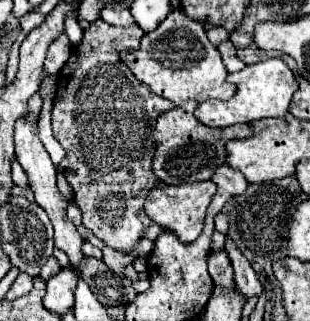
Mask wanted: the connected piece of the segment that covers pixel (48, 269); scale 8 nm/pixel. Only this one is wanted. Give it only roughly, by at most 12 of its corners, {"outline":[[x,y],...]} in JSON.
{"outline":[[55,256],[45,262],[41,268],[43,280],[49,280],[55,276],[61,266],[59,266]]}

